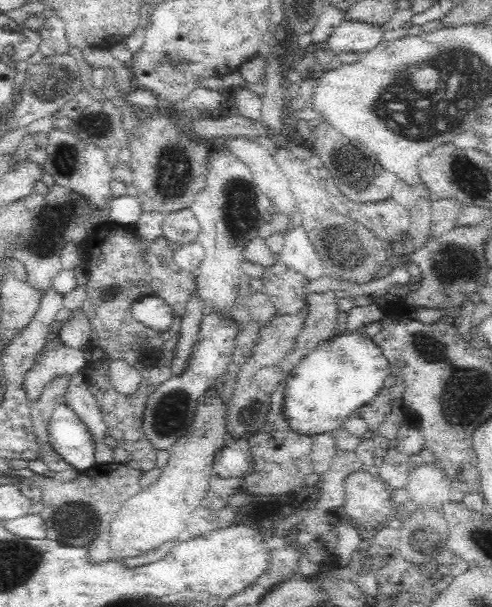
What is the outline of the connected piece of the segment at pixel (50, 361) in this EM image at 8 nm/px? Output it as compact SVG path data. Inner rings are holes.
M63 343L45 349L36 355L35 363L25 374L24 388L29 401L34 402L46 385L55 379L66 377L70 372L85 370L88 364L83 351L70 348Z

